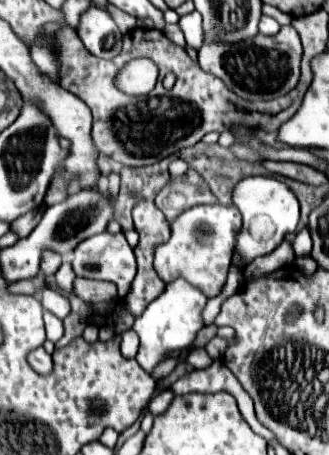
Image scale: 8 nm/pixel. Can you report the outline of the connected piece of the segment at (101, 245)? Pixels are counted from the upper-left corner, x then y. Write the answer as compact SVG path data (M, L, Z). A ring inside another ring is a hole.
M102 232L98 236L90 236L88 240L84 240L82 244L78 244L78 248L74 250L74 260L72 260L72 268L76 272L76 276L80 278L94 278L94 280L108 280L114 282L118 286L118 299L108 302L102 302L93 305L93 309L98 314L110 314L114 311L118 302L126 296L130 282L136 276L136 260L134 260L134 252L130 248L130 244L126 242L124 234L110 234L110 232Z

